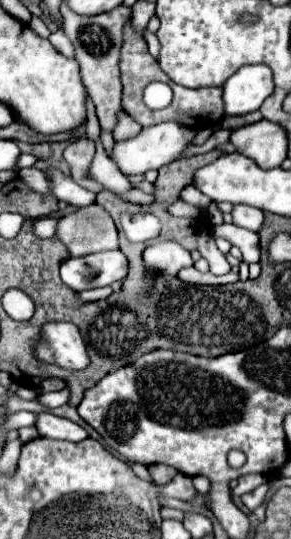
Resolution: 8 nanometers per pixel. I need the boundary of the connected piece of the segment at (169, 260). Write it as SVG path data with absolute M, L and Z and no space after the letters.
M159 242L147 246L143 252L143 260L153 270L153 274L163 276L177 276L181 268L193 266L191 254L177 242Z

